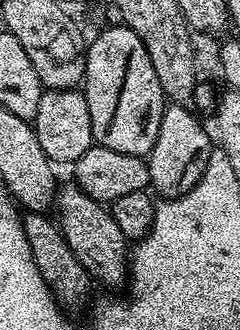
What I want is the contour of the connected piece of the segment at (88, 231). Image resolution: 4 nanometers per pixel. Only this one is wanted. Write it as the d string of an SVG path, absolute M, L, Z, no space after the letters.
M75 185L61 186L54 200L54 215L62 237L66 237L66 245L74 249L74 257L82 261L82 269L86 269L89 280L105 283L108 287L116 287L125 282L130 275L130 243L124 238L122 229L114 222L111 210L105 204L94 201Z

